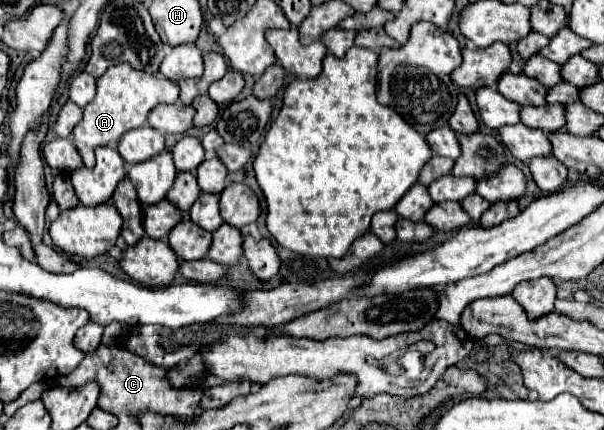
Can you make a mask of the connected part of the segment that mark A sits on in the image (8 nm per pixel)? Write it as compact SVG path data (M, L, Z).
M128 63L108 67L108 71L98 79L98 91L96 91L94 101L84 107L84 119L78 123L78 127L72 133L74 145L80 151L84 165L92 169L96 165L96 157L94 157L96 147L112 145L120 141L120 137L126 131L146 125L146 119L152 107L160 103L176 103L178 95L180 95L178 85L170 83L168 79L160 75L136 71Z

